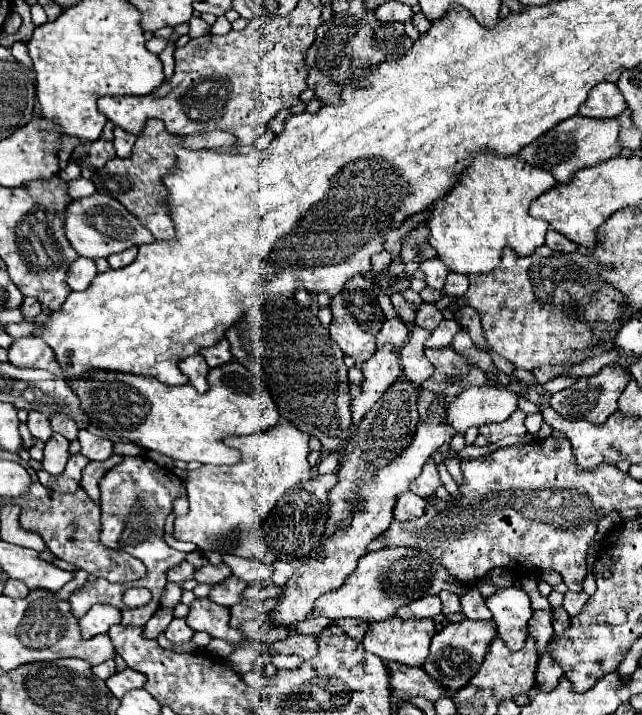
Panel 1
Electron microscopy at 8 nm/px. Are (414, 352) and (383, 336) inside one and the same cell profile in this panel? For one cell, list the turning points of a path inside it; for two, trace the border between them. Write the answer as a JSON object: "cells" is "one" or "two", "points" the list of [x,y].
{"cells":"two","points":[[399,350],[402,348],[402,345],[404,345],[404,343],[406,343],[407,341],[410,325]]}

